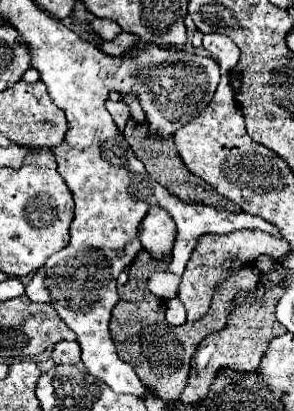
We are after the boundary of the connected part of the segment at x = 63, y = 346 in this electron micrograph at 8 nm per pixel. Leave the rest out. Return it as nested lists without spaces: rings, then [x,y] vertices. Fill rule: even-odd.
[[[60,341],[54,351],[52,351],[52,359],[54,363],[70,363],[70,365],[76,365],[78,369],[84,369],[82,365],[82,359],[80,359],[80,347],[76,341]]]

